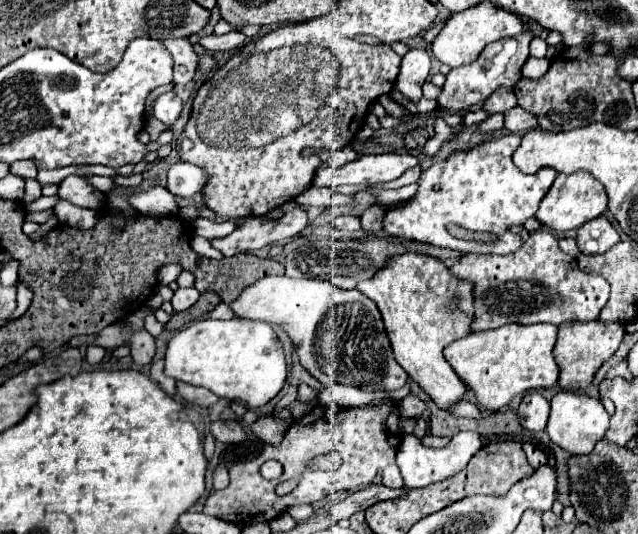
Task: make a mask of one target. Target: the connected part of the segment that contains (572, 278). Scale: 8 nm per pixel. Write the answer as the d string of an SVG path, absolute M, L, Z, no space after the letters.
M543 228L533 232L517 252L505 256L465 254L451 266L451 272L475 282L475 332L511 322L589 322L599 318L601 308L609 300L609 282L597 274L583 272L577 260L567 256L559 248L557 238Z

